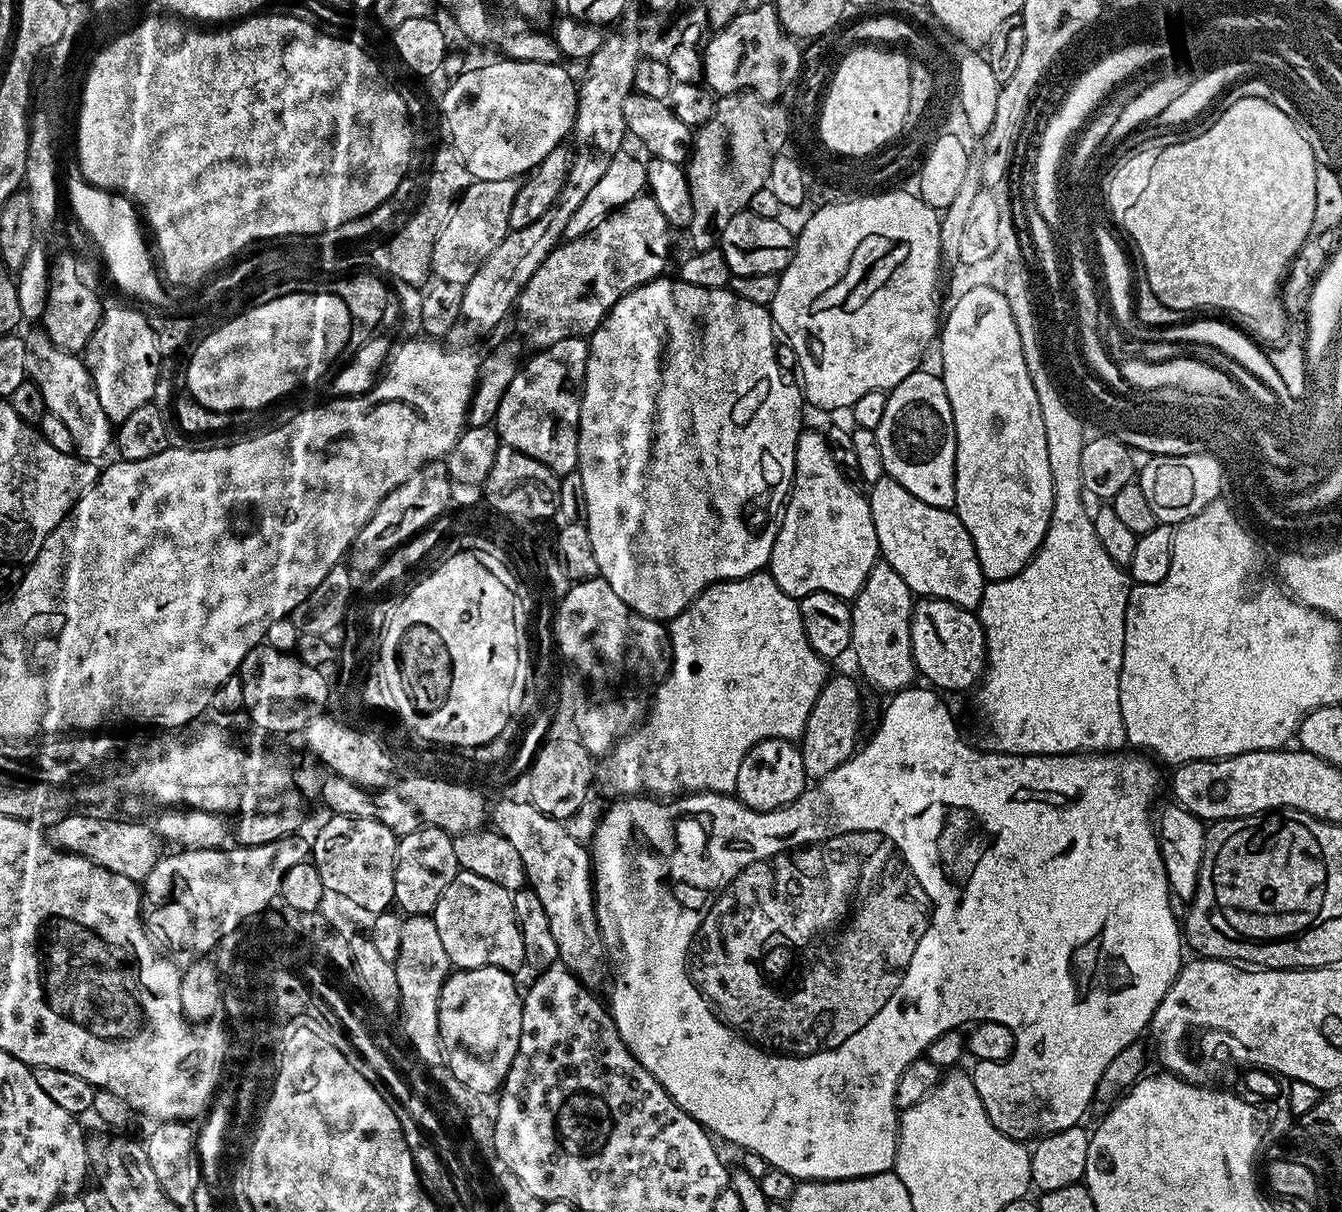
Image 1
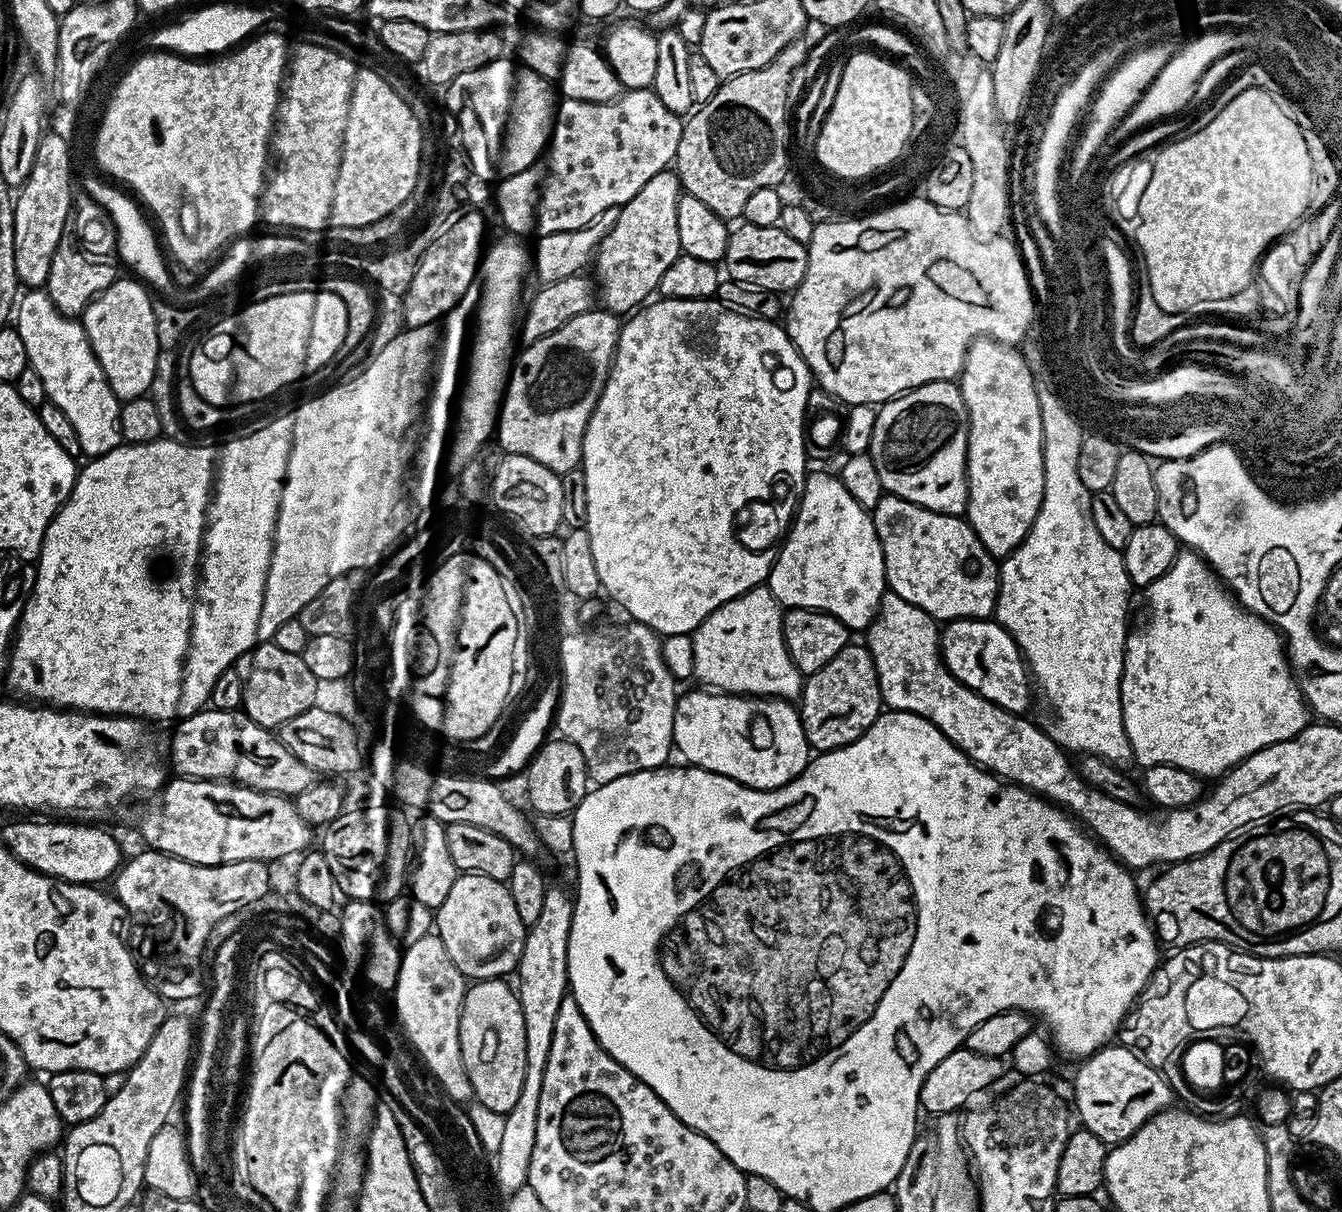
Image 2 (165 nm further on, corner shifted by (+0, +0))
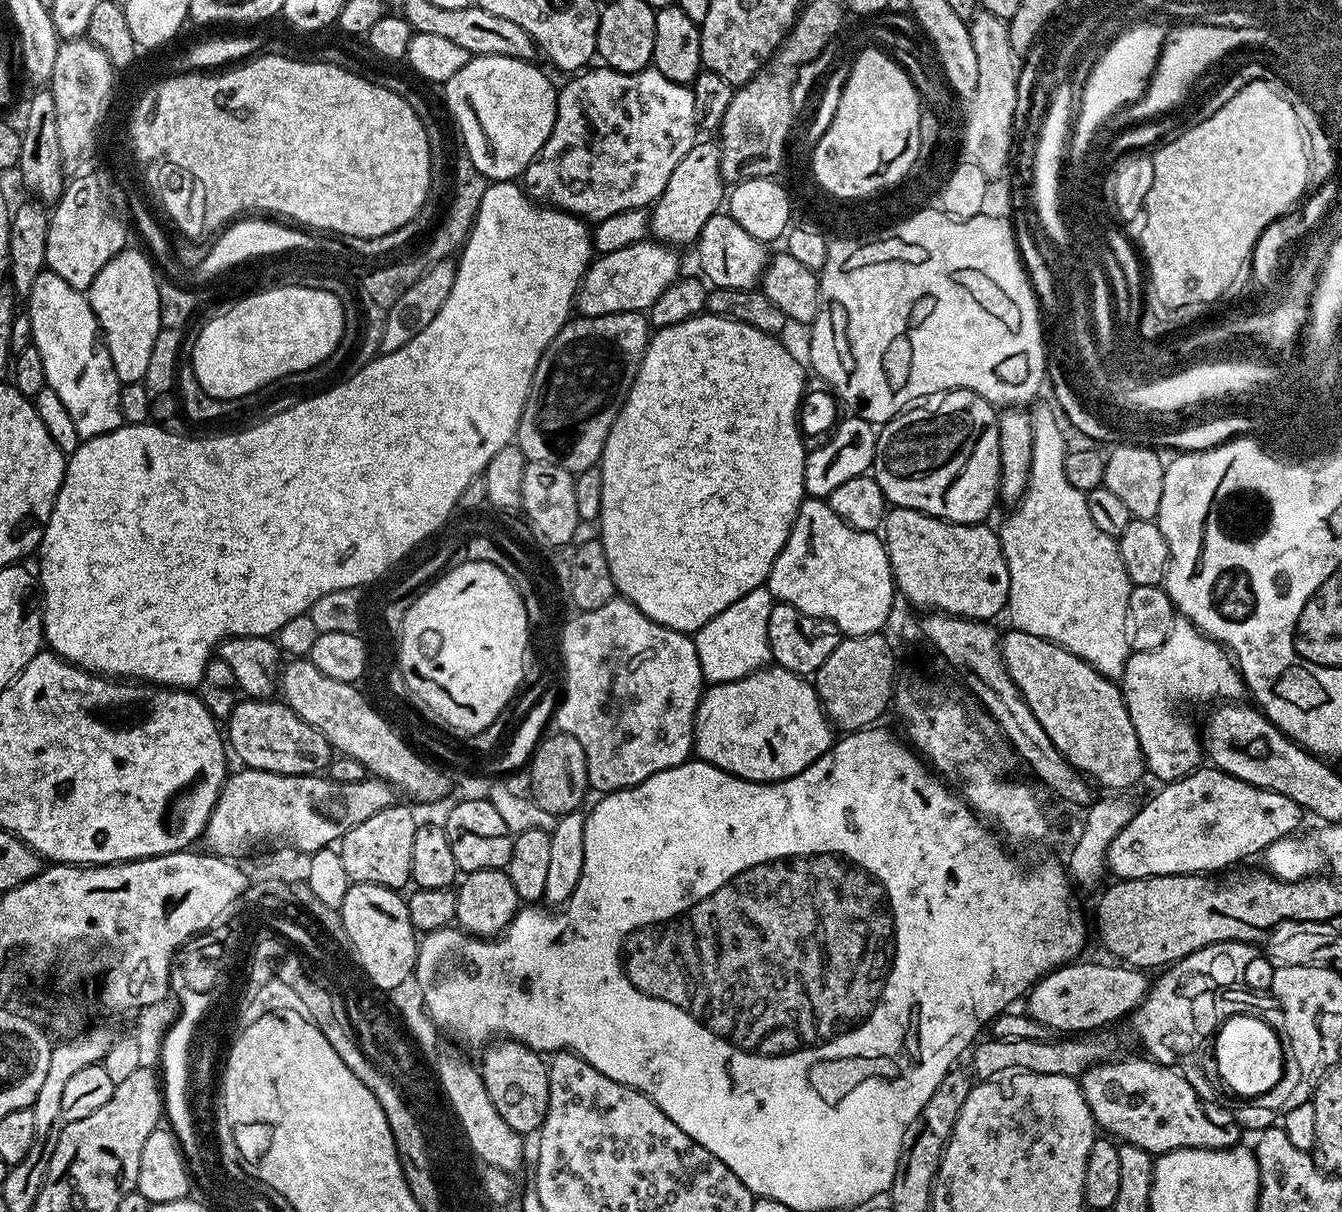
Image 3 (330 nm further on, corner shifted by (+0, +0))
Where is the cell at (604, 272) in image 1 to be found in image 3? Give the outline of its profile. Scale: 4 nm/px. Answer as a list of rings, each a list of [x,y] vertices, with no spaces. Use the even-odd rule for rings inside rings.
[[[712,138],[704,139],[688,151],[678,166],[674,166],[674,174],[670,174],[666,190],[662,190],[650,208],[651,235],[669,246],[695,245],[702,234],[702,226],[721,211],[726,200],[726,182],[720,176],[719,143]]]

